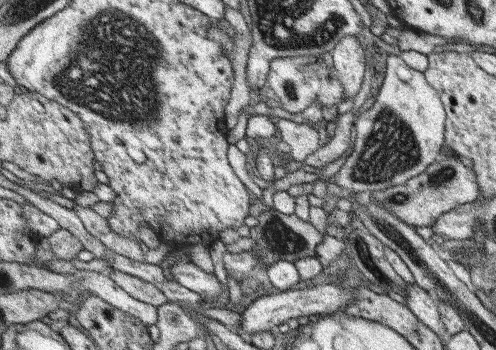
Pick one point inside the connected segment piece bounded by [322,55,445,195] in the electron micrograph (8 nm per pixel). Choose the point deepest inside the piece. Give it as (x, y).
(409, 119)

